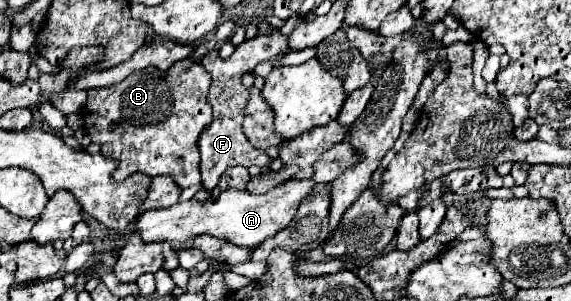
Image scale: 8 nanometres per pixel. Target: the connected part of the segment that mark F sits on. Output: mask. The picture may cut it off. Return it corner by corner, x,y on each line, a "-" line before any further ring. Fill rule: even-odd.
273,32
273,34
259,34
253,40
245,40
241,46
235,48
233,56
227,58
227,60
219,58
219,50
217,48
213,48
211,52
207,52
201,58
201,64
205,66
205,70
213,78
211,88
209,88
209,96
207,96
209,104
213,106
213,122
211,122
209,128
205,128
205,132
201,134
201,140
199,140
201,176
203,176
203,184
205,184
207,190
213,190
217,186
217,182
221,180
221,176
225,174
225,170
231,168
231,166
245,166
245,168
261,166
261,168
269,168
269,162
265,162
265,160
271,160
271,158
267,158
265,152
257,150
247,140
247,136
243,134
243,126
241,124
243,124
245,106
249,104
249,90
241,84
241,76
247,74
247,72
253,72
259,62
283,56
287,52
291,52
287,36
283,36
279,32

